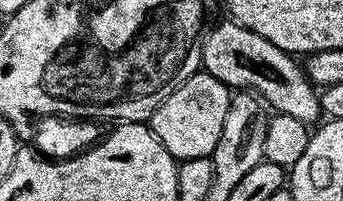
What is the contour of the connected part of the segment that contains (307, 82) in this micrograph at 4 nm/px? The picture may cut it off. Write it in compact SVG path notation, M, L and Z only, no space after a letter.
M228 22L217 23L210 31L208 28L201 49L201 67L203 70L230 89L253 92L254 95L264 100L276 114L295 117L295 121L303 121L307 125L316 124L323 115L321 97L318 88L305 74L304 66L294 56L288 55L283 49L279 49L279 45L271 45L271 41L267 41L267 37L259 37L259 33L247 29L242 23Z

